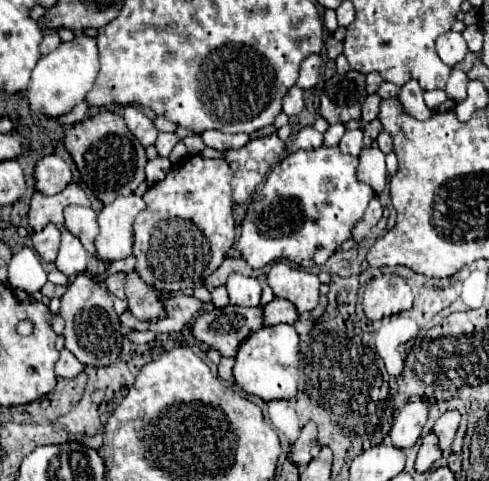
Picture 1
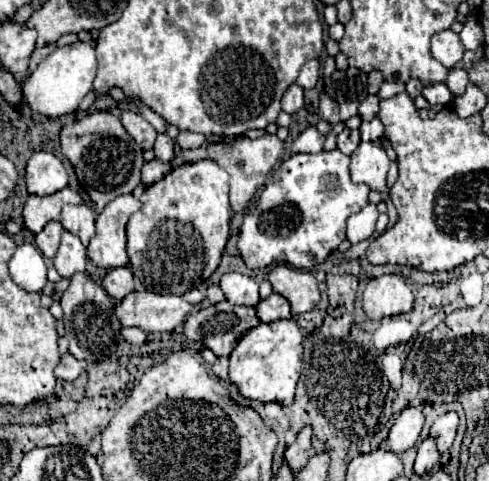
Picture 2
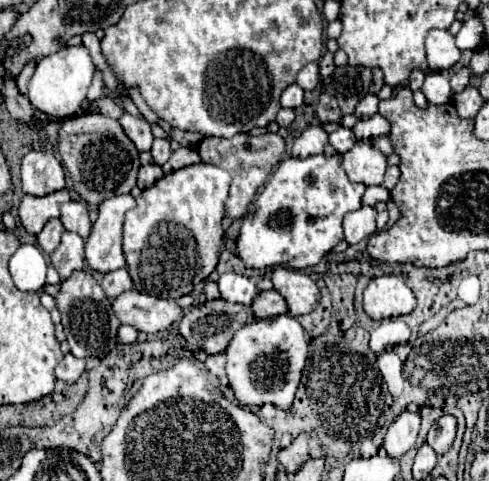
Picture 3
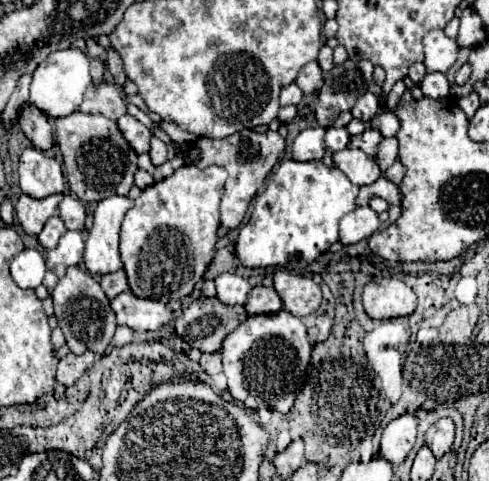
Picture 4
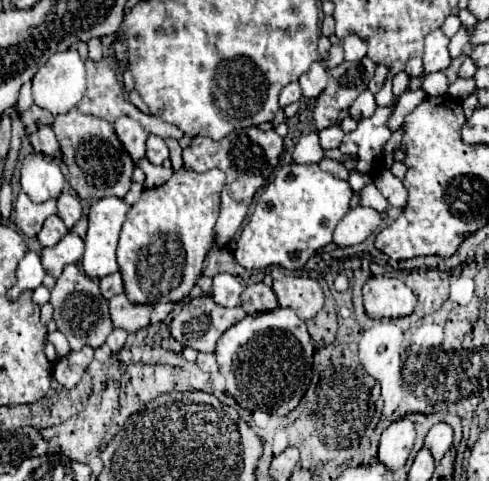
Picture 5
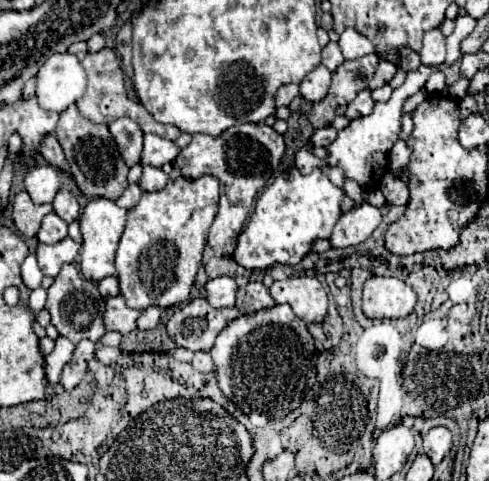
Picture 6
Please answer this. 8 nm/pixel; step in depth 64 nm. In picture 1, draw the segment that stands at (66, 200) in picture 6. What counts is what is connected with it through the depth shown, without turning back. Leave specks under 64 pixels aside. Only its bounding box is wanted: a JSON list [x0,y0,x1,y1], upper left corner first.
[64,206,98,256]

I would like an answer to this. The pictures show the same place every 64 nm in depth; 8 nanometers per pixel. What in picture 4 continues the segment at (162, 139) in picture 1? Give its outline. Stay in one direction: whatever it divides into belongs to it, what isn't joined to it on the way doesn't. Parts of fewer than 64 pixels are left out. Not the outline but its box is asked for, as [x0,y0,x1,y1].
[150,136,168,164]

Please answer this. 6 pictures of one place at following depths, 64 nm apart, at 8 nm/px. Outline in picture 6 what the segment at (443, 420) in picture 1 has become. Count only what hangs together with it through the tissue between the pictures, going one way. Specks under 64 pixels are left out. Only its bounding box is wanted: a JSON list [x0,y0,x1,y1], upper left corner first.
[422,428,452,464]

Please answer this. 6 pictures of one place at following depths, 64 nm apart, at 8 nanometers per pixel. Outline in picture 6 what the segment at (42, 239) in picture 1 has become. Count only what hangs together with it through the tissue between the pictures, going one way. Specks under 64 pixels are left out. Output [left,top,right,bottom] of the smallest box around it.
[38,212,68,244]

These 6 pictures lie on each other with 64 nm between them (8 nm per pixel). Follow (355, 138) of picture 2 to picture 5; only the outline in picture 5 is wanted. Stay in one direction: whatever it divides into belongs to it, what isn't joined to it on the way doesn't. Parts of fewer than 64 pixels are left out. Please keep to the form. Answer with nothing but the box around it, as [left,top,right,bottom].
[318,126,344,148]

